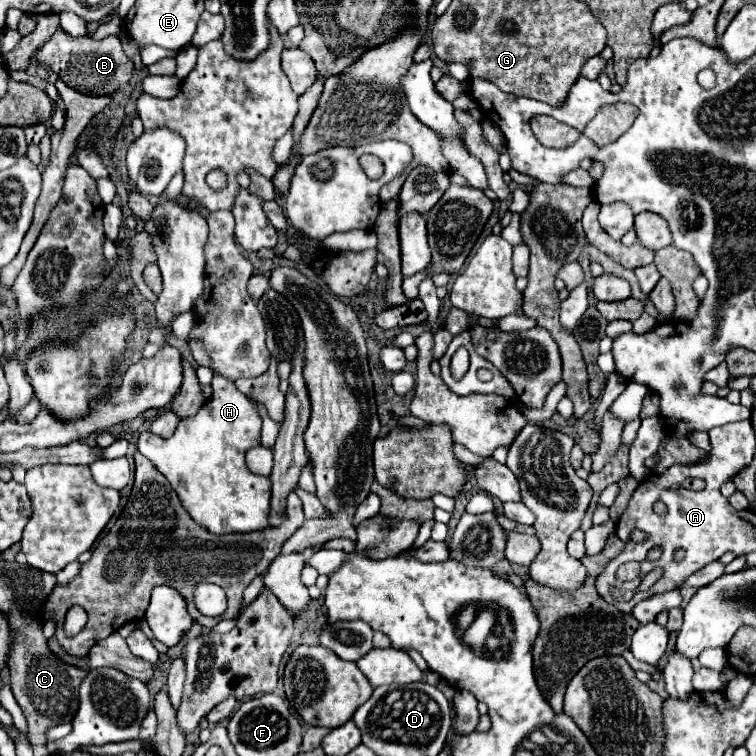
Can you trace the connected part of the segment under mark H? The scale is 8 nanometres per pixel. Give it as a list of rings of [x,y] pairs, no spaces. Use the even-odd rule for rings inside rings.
[[[214,373],[212,379],[212,397],[202,405],[202,409],[192,417],[178,423],[176,433],[168,439],[156,437],[150,431],[140,433],[138,449],[144,457],[148,457],[156,469],[170,481],[174,491],[180,497],[180,503],[188,511],[188,515],[208,529],[210,533],[248,533],[248,531],[262,531],[270,527],[270,479],[254,475],[248,471],[244,455],[248,449],[260,445],[260,431],[262,431],[262,417],[258,413],[256,403],[238,391],[236,383],[226,379],[220,373]]]

